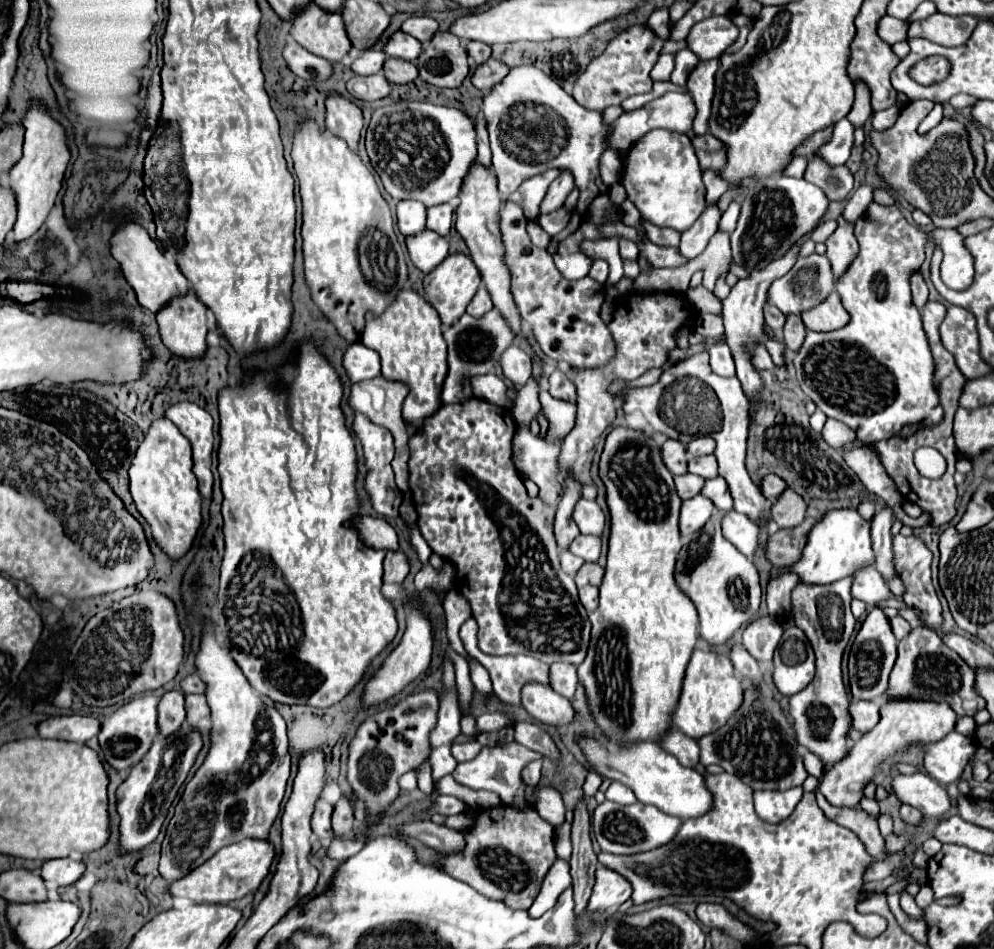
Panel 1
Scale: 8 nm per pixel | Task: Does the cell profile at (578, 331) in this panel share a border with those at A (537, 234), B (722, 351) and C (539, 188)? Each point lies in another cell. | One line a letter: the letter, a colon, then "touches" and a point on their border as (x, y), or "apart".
A: touches (530, 238)
B: apart
C: touches (519, 206)

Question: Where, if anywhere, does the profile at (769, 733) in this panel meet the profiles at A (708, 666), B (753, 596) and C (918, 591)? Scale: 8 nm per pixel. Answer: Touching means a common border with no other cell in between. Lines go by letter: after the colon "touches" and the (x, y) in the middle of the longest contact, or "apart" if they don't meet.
A: touches (729, 719)
B: apart
C: apart

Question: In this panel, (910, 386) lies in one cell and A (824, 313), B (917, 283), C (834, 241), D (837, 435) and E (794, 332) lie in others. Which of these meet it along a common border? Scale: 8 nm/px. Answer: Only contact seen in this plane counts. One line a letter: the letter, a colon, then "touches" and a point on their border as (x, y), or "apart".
A: touches (839, 327)
B: touches (911, 293)
C: touches (855, 253)
D: touches (845, 424)
E: touches (800, 344)

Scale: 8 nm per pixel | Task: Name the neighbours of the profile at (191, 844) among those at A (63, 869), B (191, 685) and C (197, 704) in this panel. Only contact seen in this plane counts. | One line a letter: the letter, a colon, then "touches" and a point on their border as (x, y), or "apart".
A: apart
B: touches (202, 681)
C: touches (208, 705)

